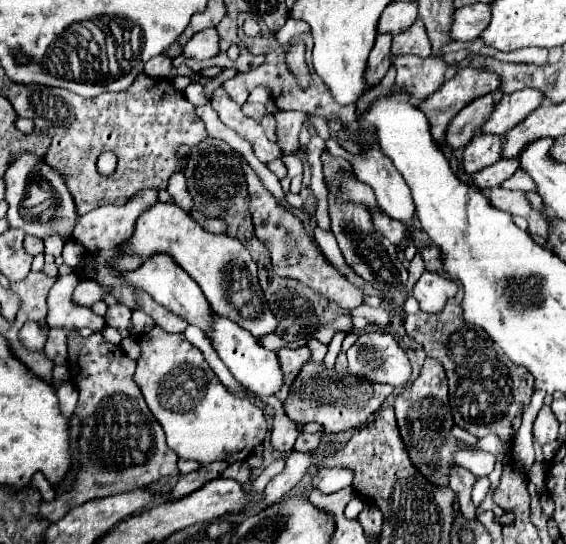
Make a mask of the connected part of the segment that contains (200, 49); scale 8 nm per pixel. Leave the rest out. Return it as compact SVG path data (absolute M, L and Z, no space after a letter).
M205 28L203 32L195 34L181 50L181 54L185 58L193 58L193 60L207 60L213 58L219 52L219 36L213 28Z

